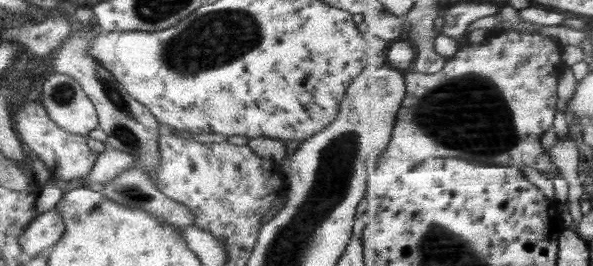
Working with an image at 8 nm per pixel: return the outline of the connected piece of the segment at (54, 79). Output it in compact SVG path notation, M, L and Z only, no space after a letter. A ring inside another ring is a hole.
M54 72L42 83L41 103L46 109L48 117L64 131L74 135L88 136L93 129L98 128L98 115L94 104L80 88L80 85L72 78Z

